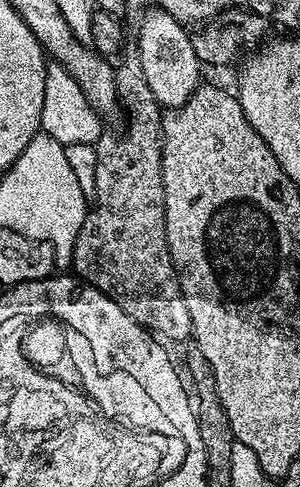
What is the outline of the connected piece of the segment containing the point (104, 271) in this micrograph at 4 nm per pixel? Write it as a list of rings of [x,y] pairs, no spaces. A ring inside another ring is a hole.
[[[117,63],[114,73],[116,98],[119,107],[128,115],[129,128],[121,136],[112,136],[109,140],[101,138],[94,145],[96,160],[100,163],[96,168],[96,209],[85,215],[72,251],[71,267],[79,279],[109,296],[127,316],[134,318],[136,324],[153,336],[165,341],[187,341],[192,331],[192,319],[180,292],[180,281],[164,233],[164,178],[160,175],[162,109],[155,100],[148,104],[132,104],[131,71]]]

